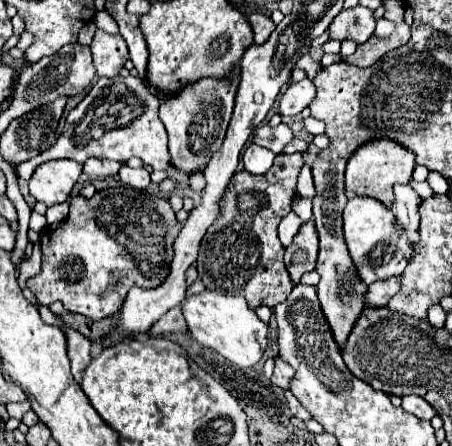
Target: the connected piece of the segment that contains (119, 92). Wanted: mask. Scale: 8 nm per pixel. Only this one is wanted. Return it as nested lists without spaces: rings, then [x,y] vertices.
[[[138,76],[98,78],[86,98],[68,114],[64,132],[56,144],[44,150],[40,156],[18,164],[18,178],[30,178],[34,168],[48,160],[72,158],[84,164],[88,158],[124,162],[132,156],[140,158],[144,168],[150,166],[154,170],[166,170],[172,164],[166,130],[158,118],[158,100],[148,92],[144,84],[140,84]]]

